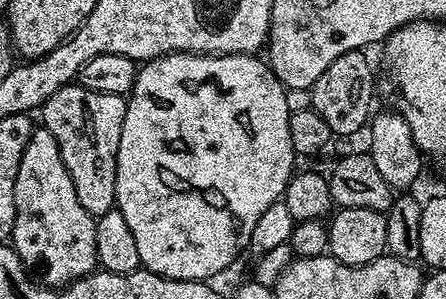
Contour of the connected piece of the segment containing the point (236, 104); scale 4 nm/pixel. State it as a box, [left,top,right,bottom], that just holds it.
[115,51,295,281]

